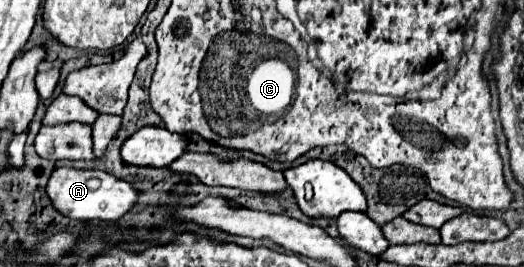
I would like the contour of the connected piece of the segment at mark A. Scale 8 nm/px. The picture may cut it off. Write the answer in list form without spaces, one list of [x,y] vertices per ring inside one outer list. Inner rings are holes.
[[[57,167],[47,181],[45,193],[61,215],[77,221],[117,221],[137,203],[137,191],[131,183],[101,169]]]

